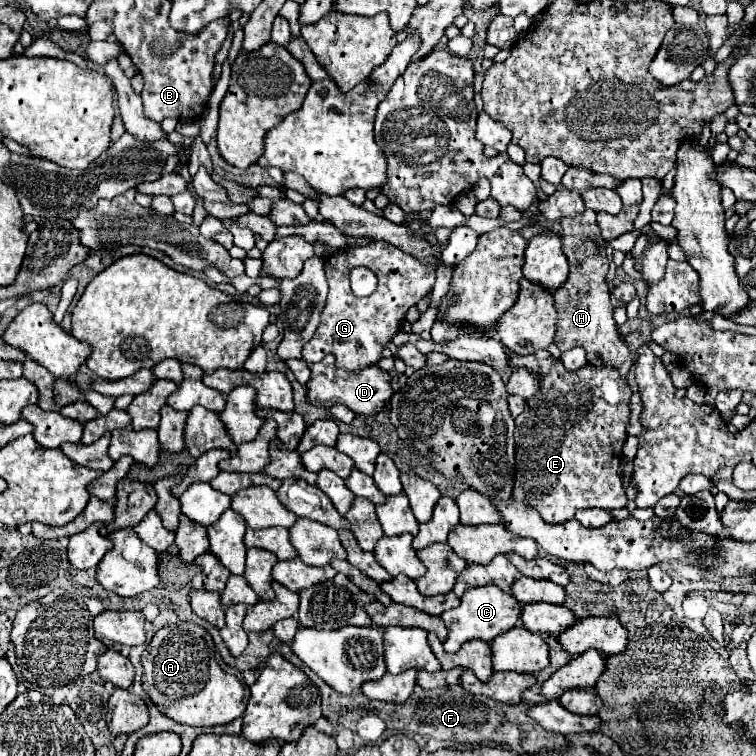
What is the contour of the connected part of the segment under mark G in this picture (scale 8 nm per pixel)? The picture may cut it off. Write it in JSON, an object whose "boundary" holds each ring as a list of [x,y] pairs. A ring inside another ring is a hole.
{"boundary":[[[388,242],[340,248],[324,260],[324,272],[330,288],[328,298],[322,310],[322,320],[312,340],[304,346],[302,358],[306,362],[318,362],[326,354],[334,354],[338,368],[344,370],[360,370],[376,364],[382,358],[380,348],[400,330],[408,308],[418,304],[418,300],[432,290],[436,280],[432,266],[422,264],[414,256],[406,256],[400,248],[394,248]],[[356,266],[366,266],[378,276],[376,292],[366,298],[358,298],[350,290],[350,270]]]}

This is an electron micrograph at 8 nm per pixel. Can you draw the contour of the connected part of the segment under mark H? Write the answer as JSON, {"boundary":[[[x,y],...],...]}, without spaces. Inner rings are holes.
{"boundary":[[[584,212],[582,220],[578,218],[562,218],[562,250],[570,262],[568,280],[558,288],[554,296],[554,306],[558,310],[558,324],[554,334],[554,344],[564,352],[574,346],[582,346],[586,350],[588,364],[616,368],[622,378],[628,376],[632,366],[632,356],[628,344],[622,340],[618,326],[612,318],[614,306],[610,300],[610,288],[606,282],[608,258],[606,258],[606,240],[600,236],[600,228],[596,228],[596,214]],[[592,214],[592,220],[590,220]],[[594,226],[594,228],[588,228]]]}

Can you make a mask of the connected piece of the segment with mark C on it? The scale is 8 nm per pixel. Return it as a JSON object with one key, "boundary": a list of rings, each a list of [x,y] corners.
{"boundary":[[[478,586],[478,588],[468,588],[464,596],[460,598],[462,604],[454,610],[448,610],[442,614],[442,620],[448,628],[448,640],[444,642],[446,652],[458,652],[458,648],[468,642],[468,640],[484,640],[492,642],[498,634],[508,632],[510,628],[516,626],[518,616],[520,616],[520,604],[514,600],[512,594],[506,594],[498,586]]]}

